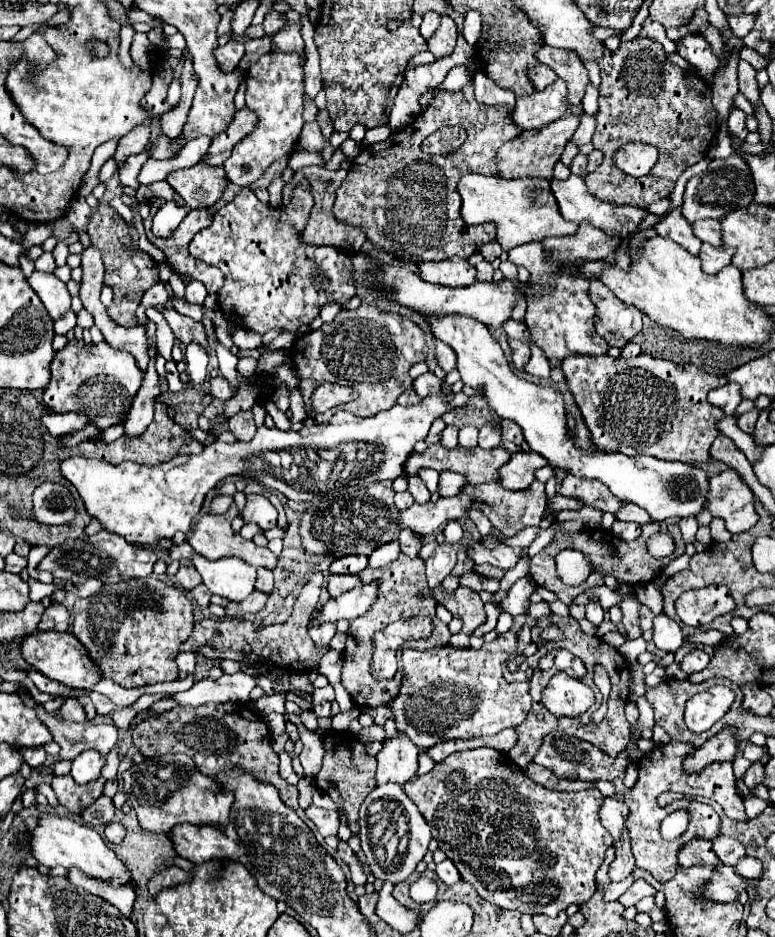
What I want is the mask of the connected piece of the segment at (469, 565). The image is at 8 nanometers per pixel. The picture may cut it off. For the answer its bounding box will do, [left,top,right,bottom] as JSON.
[451,550,473,576]

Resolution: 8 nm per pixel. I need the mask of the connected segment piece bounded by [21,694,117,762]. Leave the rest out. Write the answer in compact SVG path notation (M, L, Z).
M21 694L21 698L25 700L27 706L33 706L37 710L39 720L47 724L47 728L55 736L55 742L59 742L61 752L57 756L57 762L69 760L67 756L71 756L71 760L73 760L77 754L81 754L83 750L89 750L89 748L93 748L105 756L117 742L117 728L111 724L89 725L91 724L89 722L59 722L53 716L49 716L47 712L43 712L41 708L37 708L31 698L27 698L23 694Z

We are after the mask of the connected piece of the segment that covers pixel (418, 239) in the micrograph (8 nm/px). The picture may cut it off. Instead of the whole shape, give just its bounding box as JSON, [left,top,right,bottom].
[333,86,521,264]

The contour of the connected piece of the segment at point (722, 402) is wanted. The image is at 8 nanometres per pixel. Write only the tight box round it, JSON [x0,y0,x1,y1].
[707,384,743,416]

